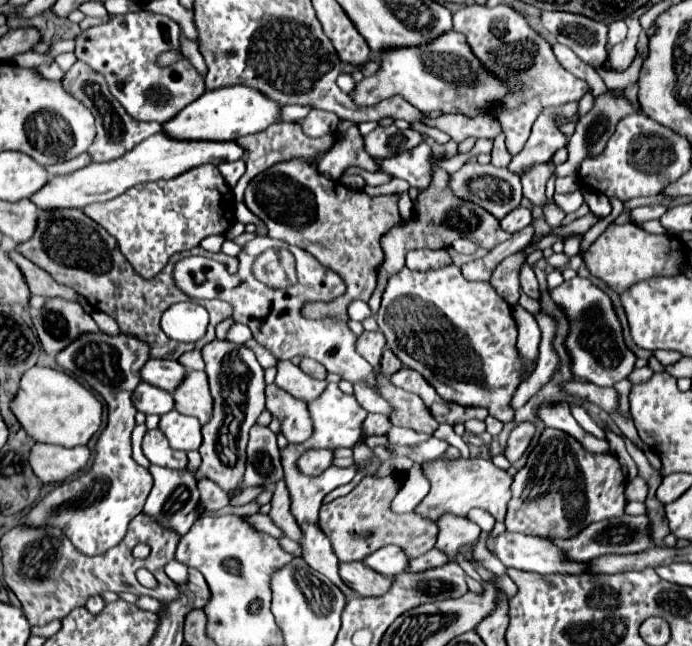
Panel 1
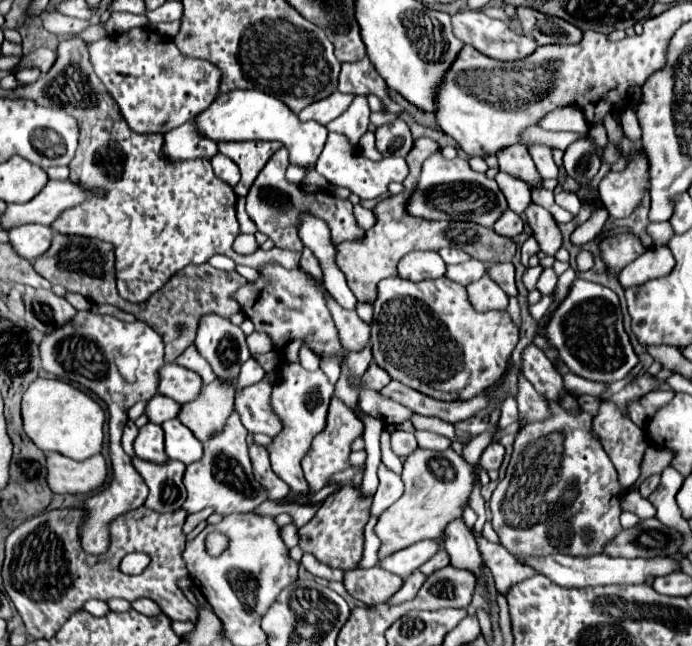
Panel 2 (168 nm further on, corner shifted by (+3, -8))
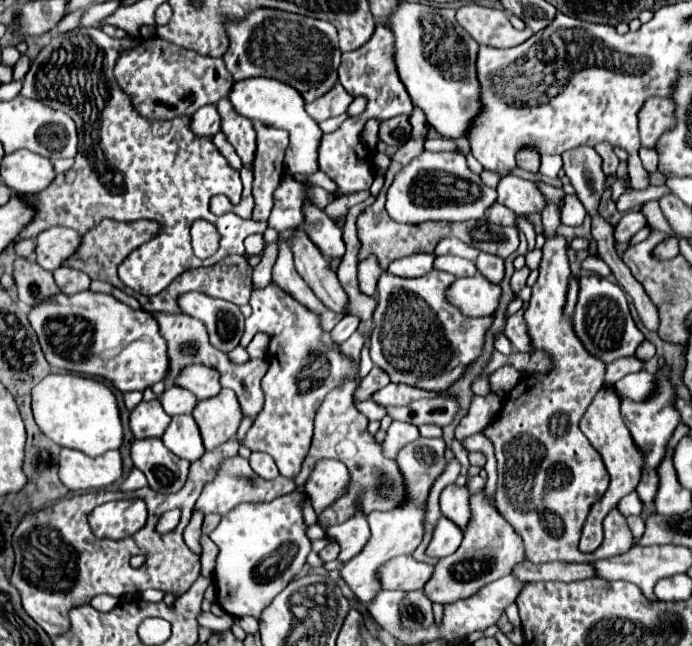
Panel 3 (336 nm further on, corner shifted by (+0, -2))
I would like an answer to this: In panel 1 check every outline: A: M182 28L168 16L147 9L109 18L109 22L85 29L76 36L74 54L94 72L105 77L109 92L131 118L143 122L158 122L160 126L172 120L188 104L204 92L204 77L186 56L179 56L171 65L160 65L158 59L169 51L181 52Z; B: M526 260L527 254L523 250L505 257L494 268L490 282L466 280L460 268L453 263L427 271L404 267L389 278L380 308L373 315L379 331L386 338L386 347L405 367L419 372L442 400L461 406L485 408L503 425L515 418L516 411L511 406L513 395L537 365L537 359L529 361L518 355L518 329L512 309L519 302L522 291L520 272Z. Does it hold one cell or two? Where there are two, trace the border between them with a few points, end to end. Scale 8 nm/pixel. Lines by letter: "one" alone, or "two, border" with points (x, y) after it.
A: one
B: two, border (490, 282), (494, 289), (512, 306)

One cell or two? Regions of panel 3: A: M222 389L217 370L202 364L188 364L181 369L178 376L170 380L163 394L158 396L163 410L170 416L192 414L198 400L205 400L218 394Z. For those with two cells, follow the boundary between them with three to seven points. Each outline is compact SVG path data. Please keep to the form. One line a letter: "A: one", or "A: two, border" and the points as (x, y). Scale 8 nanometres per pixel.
A: two, border (170, 382), (188, 389), (198, 399)

